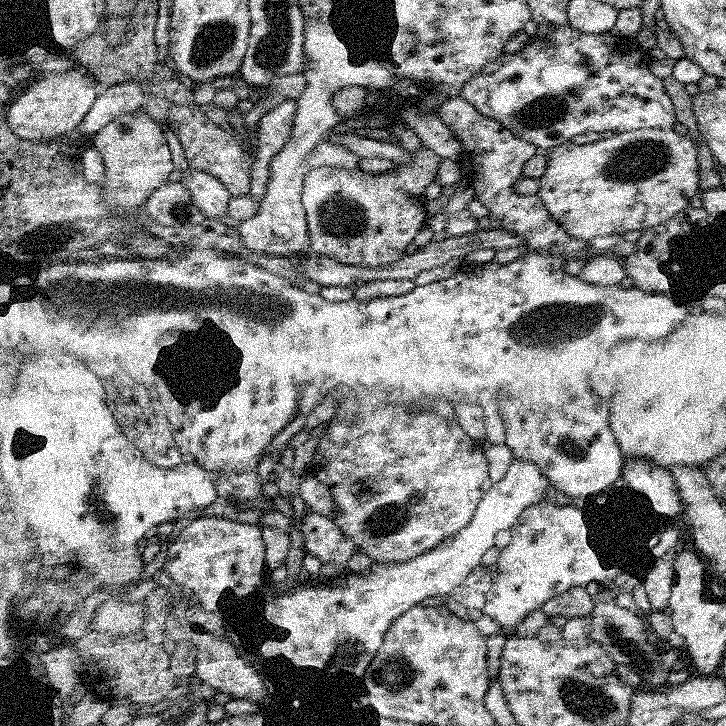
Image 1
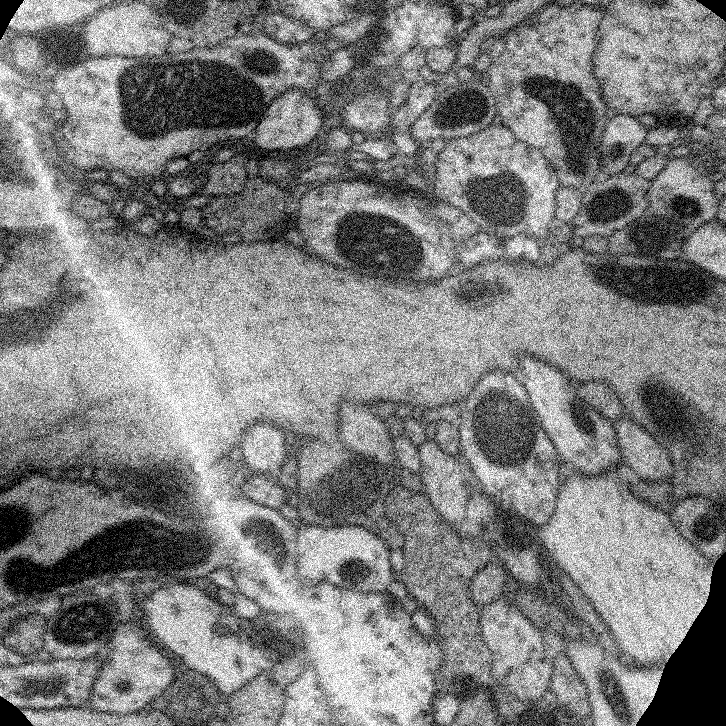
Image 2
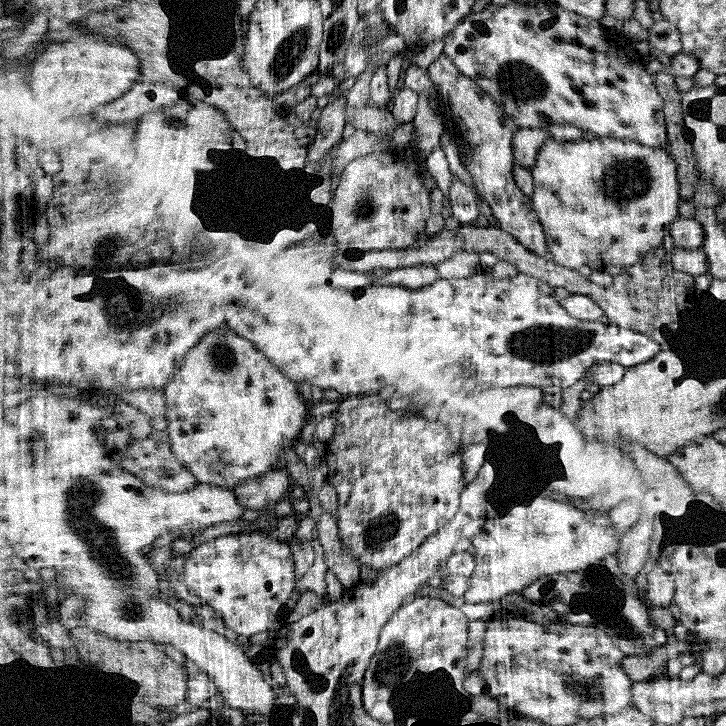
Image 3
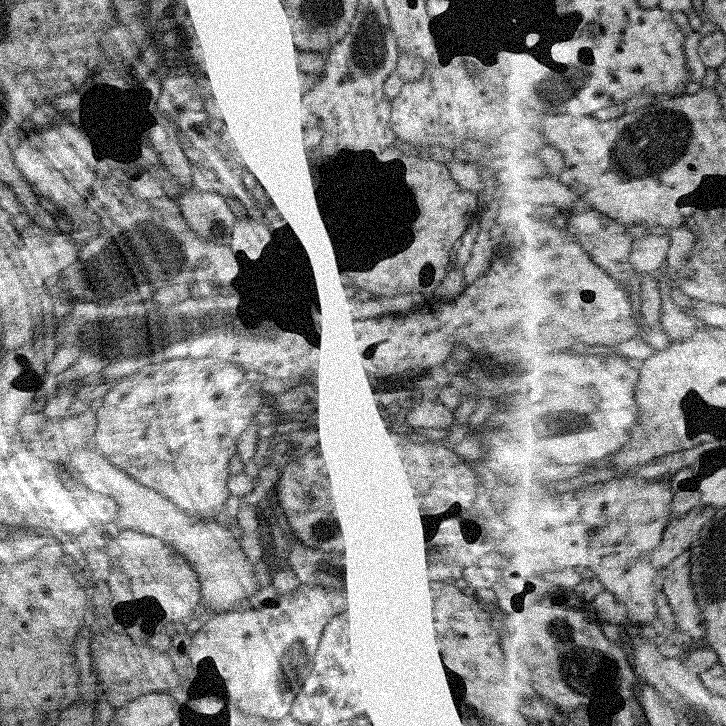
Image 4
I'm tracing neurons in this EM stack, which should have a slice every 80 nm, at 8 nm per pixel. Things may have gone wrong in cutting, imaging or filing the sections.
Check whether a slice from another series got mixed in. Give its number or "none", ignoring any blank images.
2

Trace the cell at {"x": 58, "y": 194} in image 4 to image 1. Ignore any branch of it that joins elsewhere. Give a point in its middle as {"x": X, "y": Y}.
{"x": 55, "y": 105}

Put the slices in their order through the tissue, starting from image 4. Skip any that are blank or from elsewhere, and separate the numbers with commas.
4, 1, 3

